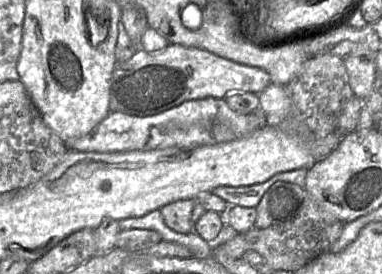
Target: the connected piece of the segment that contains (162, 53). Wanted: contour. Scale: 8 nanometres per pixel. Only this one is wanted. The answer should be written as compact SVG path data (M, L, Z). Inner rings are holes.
M169 44L155 52L138 49L130 60L116 62L111 79L109 108L110 112L151 116L190 100L225 99L234 92L259 94L271 84L269 74L262 69L233 62L201 48Z

